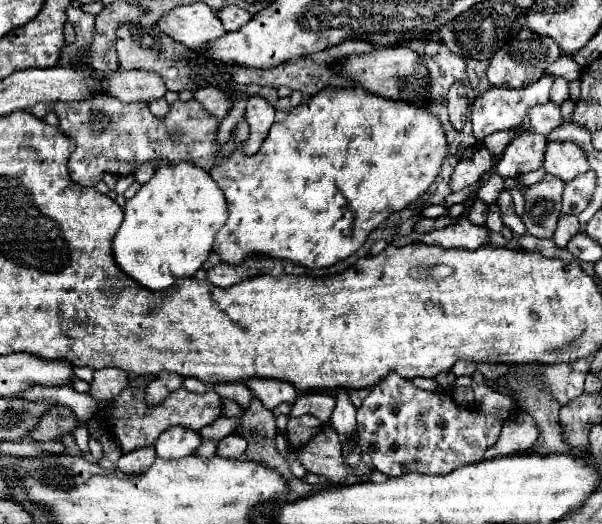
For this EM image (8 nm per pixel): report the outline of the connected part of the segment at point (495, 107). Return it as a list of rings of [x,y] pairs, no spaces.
[[[546,74],[540,80],[536,80],[536,84],[530,84],[528,88],[518,88],[518,90],[516,88],[490,88],[484,94],[476,96],[476,100],[472,104],[472,116],[470,116],[476,140],[482,142],[484,136],[492,134],[492,132],[520,126],[526,116],[526,108],[530,108],[534,104],[548,102],[548,94],[550,94],[552,84],[554,84],[554,76]]]

